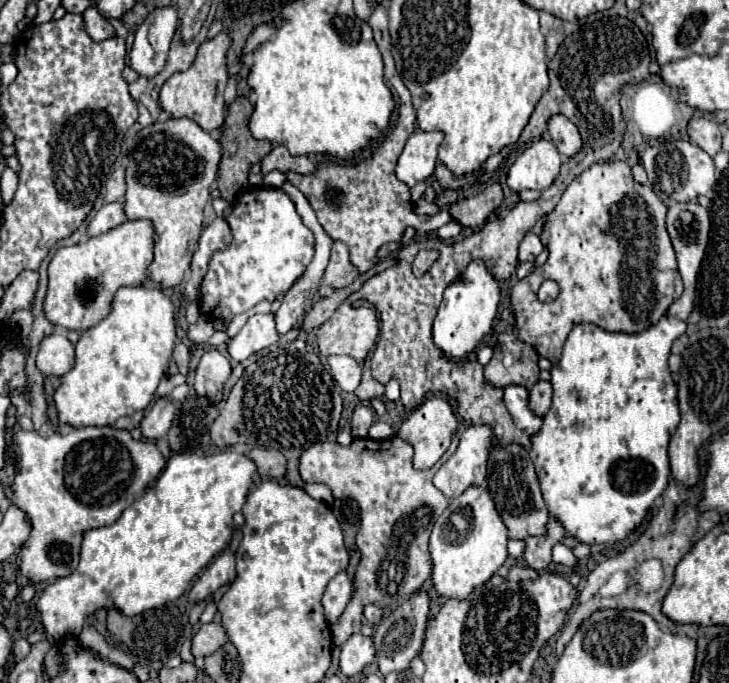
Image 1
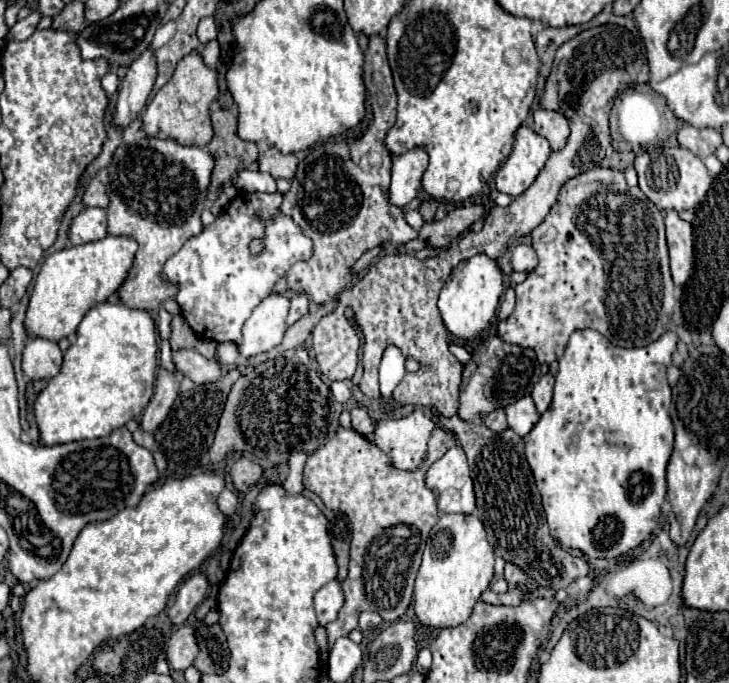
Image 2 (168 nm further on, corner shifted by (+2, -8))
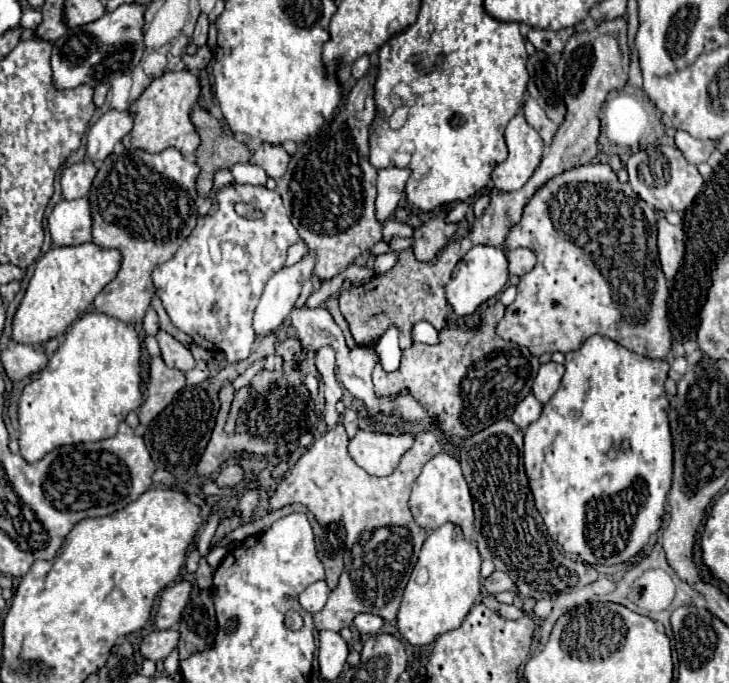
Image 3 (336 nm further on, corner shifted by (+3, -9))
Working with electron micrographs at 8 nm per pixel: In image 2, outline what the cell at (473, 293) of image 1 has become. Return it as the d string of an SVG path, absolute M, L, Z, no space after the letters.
M474 255L472 259L466 259L458 267L454 267L438 299L438 309L446 329L452 335L464 337L464 339L478 335L494 317L502 291L504 291L502 269L496 259L490 259L488 255Z

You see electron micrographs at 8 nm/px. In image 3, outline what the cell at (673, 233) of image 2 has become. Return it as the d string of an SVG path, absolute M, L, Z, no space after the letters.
M665 216L657 220L657 248L659 248L659 260L661 268L665 272L665 278L671 282L677 274L681 262L683 262L683 230L679 226L673 226L667 222Z

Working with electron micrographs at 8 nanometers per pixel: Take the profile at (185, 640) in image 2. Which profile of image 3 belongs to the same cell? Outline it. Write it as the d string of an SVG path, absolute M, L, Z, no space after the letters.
M175 628L169 630L155 630L147 634L141 642L141 652L149 660L165 660L171 650L175 650L179 644L179 632Z

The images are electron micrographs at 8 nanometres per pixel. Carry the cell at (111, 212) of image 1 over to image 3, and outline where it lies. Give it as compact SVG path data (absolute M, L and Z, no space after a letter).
M63 200L49 216L49 232L55 246L77 246L93 240L93 216L89 200Z

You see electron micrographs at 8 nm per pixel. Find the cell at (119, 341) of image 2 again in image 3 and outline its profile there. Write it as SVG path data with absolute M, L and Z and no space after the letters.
M103 312L83 314L65 332L65 342L39 372L39 376L29 382L19 400L19 454L27 462L41 460L47 452L79 442L97 442L111 438L125 416L143 404L141 392L141 338L133 324L121 322Z

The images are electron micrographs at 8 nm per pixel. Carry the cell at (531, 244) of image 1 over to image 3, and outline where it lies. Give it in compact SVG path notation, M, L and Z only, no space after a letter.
M515 248L507 254L507 260L509 260L509 272L511 274L517 274L517 276L523 276L527 272L533 270L535 266L535 254L529 250L529 248Z

